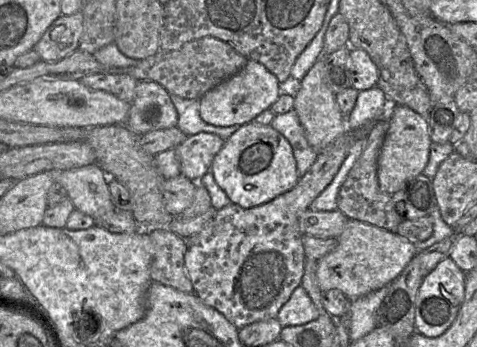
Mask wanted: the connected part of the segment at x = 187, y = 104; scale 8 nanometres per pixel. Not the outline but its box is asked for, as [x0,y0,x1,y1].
[170,94,240,141]

